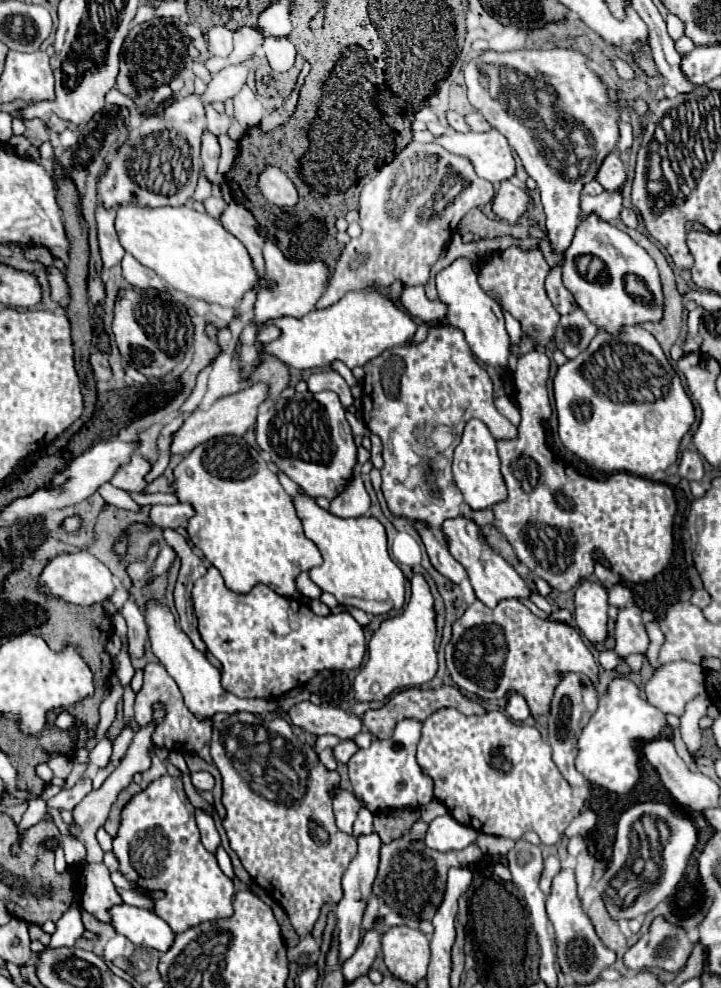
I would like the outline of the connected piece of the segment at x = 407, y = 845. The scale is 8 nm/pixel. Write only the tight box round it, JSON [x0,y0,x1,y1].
[374,799,482,921]

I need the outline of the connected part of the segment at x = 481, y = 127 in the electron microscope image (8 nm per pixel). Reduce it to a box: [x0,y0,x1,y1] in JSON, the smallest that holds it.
[466,113,490,131]

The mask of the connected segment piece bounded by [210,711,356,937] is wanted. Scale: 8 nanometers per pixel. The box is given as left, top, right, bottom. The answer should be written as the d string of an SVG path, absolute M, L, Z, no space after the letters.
M234 713L228 721L216 723L212 729L210 753L222 775L222 805L226 817L222 825L230 839L230 847L240 857L244 869L274 901L282 905L292 927L300 937L308 935L318 919L320 907L336 903L342 897L340 879L356 855L354 835L340 833L334 823L332 799L328 789L338 785L338 773L330 773L318 761L318 755L308 743L300 743L288 721L258 719L252 713Z

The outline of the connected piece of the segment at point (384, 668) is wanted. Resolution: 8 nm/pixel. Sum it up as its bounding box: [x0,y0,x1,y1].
[354,575,438,701]

